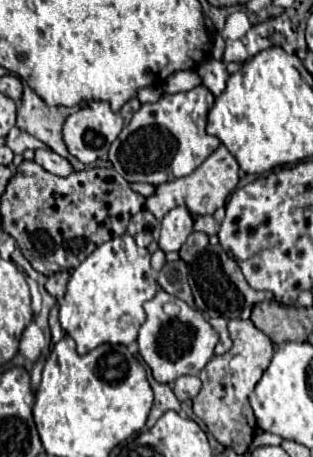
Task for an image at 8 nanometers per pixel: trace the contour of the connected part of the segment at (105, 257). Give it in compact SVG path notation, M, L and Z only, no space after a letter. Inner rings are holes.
M126 233L122 237L116 237L92 251L72 273L68 281L68 291L64 295L64 301L60 305L60 325L62 329L76 341L78 345L78 355L86 355L98 345L110 343L110 345L128 345L136 341L138 329L146 321L146 313L142 309L144 301L152 299L158 291L156 275L150 267L150 253L134 243L134 239ZM120 319L130 319L128 325L122 327Z

